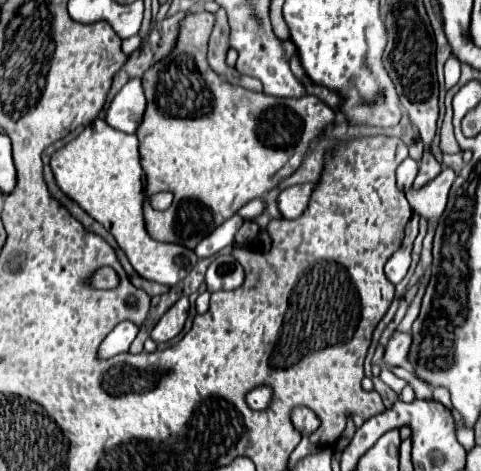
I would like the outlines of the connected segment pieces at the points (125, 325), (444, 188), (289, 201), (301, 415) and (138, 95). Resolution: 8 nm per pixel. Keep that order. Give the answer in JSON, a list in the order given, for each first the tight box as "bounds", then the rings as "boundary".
[{"bounds":[98,320,138,360],"boundary":[[[128,320],[120,322],[120,324],[102,340],[102,344],[100,344],[100,348],[98,348],[98,358],[100,358],[100,360],[108,360],[108,358],[112,358],[112,356],[116,356],[116,354],[128,352],[128,348],[130,348],[132,340],[136,338],[136,334],[138,334],[138,326],[134,326],[134,324],[128,322]]]},{"bounds":[406,168,454,220],"boundary":[[[442,168],[440,176],[436,176],[432,182],[422,186],[420,190],[408,190],[406,198],[412,210],[426,220],[438,220],[446,208],[448,190],[452,182],[454,182],[454,172],[450,168]]]},{"bounds":[278,182,316,218],"boundary":[[[314,182],[286,188],[278,198],[278,208],[280,208],[282,216],[284,218],[298,218],[308,208],[308,202],[310,202],[314,188],[316,188]]]},{"bounds":[292,408,320,436],"boundary":[[[296,408],[292,412],[292,422],[294,422],[296,430],[300,430],[304,436],[308,436],[310,432],[314,432],[320,426],[316,414],[312,410],[308,410],[308,408]]]},{"bounds":[106,78,146,134],"boundary":[[[132,78],[112,100],[108,112],[106,112],[106,122],[122,130],[126,134],[136,134],[146,110],[146,98],[144,98],[144,88],[138,78]]]}]

